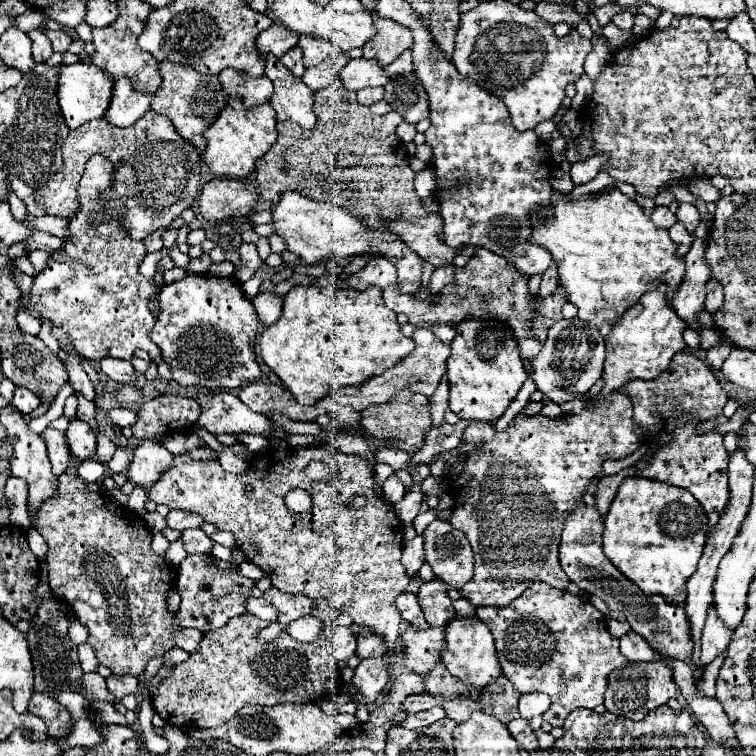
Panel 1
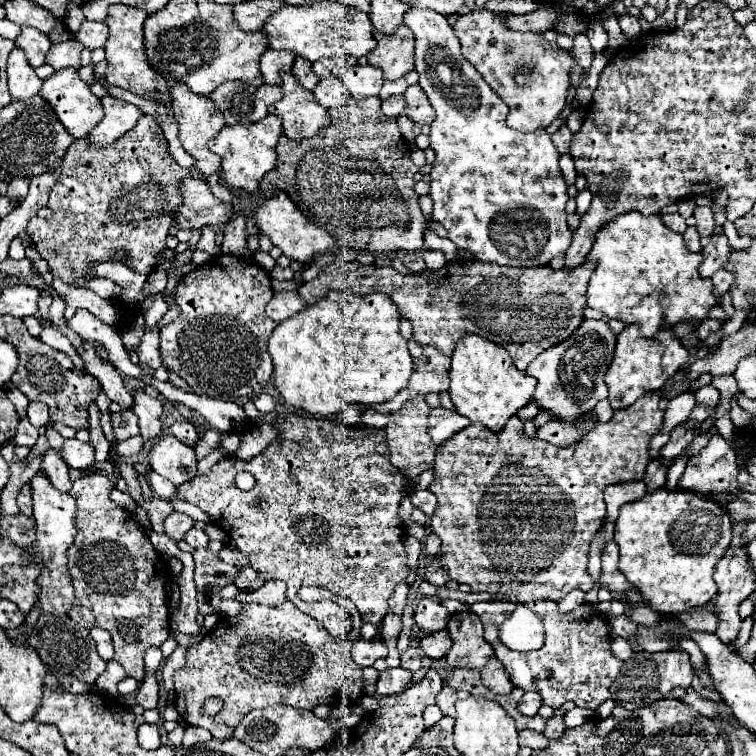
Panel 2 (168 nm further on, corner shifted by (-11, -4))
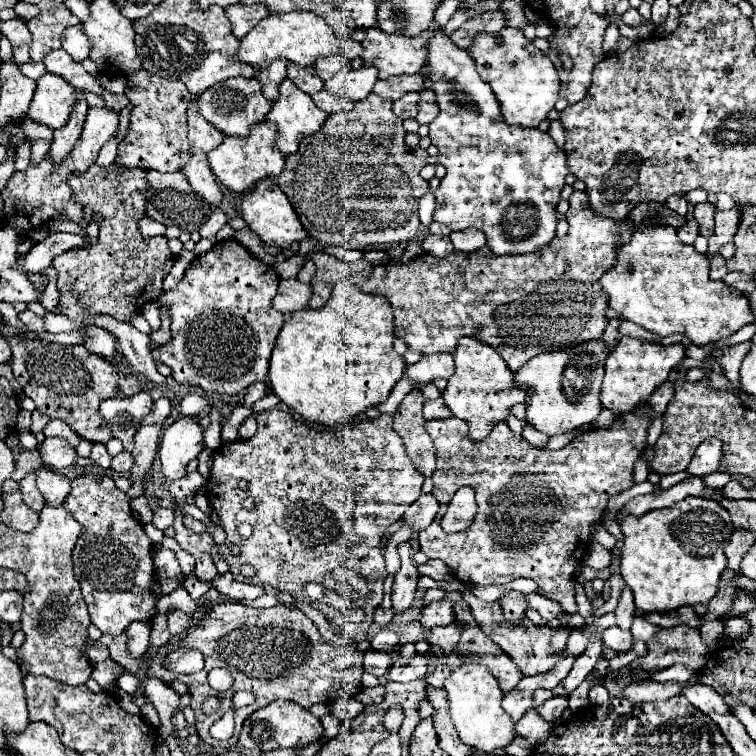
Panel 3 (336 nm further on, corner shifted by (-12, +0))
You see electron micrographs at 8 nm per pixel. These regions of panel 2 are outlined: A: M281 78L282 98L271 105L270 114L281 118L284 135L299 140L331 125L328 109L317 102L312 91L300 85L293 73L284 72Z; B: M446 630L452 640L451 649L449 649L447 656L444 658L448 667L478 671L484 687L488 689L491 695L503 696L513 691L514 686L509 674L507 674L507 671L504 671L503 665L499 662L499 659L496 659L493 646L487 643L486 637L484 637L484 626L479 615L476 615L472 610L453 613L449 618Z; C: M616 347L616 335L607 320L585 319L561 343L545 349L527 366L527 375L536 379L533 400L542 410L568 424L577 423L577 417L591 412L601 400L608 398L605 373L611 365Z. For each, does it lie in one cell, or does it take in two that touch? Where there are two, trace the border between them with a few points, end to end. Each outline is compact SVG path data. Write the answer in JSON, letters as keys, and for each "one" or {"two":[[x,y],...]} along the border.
{"A":"one","B":"one","C":"one"}

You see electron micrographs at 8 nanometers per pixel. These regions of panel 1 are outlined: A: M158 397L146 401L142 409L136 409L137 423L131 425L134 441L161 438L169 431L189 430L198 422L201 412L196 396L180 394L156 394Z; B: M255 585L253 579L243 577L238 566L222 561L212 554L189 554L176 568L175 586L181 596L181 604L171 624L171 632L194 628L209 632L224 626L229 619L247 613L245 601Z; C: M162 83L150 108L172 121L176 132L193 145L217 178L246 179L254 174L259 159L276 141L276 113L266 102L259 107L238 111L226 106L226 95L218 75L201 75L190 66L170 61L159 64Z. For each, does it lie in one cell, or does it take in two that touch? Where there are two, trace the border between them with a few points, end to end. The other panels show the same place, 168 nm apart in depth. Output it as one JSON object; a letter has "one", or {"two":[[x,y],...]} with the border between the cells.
{"A":"one","B":"one","C":{"two":[[225,105],[219,111],[213,123],[202,133],[202,138],[205,141],[203,156]]}}

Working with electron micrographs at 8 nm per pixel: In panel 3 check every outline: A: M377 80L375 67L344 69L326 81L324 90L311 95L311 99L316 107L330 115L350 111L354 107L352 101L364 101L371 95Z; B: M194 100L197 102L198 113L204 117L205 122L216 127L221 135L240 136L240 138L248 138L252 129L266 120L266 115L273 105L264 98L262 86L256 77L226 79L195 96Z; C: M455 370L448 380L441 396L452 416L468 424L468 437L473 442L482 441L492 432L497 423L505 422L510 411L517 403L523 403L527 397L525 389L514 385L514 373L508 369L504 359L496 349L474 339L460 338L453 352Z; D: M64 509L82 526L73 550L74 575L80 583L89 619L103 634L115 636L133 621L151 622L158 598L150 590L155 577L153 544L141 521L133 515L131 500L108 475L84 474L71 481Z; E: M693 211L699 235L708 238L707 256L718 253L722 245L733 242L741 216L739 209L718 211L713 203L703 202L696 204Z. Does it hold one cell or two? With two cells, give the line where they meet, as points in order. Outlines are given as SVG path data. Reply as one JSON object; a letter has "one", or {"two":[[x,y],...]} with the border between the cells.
{"A":{"two":[[324,90],[338,96],[344,96],[351,101]]},"B":"one","C":"one","D":"one","E":{"two":[[717,210],[713,214],[714,225],[712,233],[708,238]]}}

